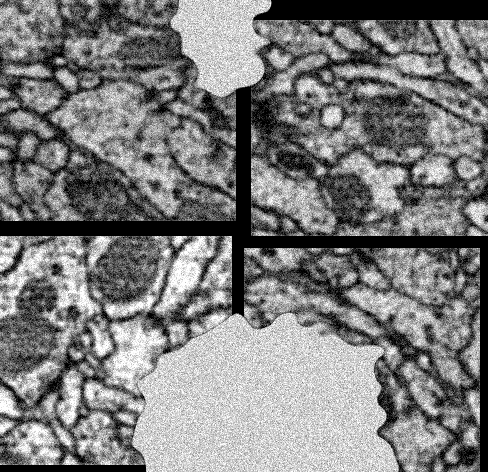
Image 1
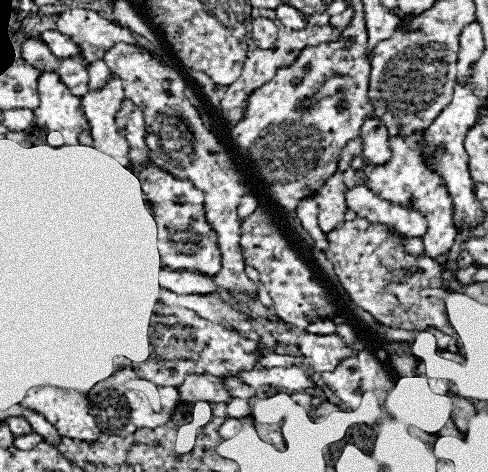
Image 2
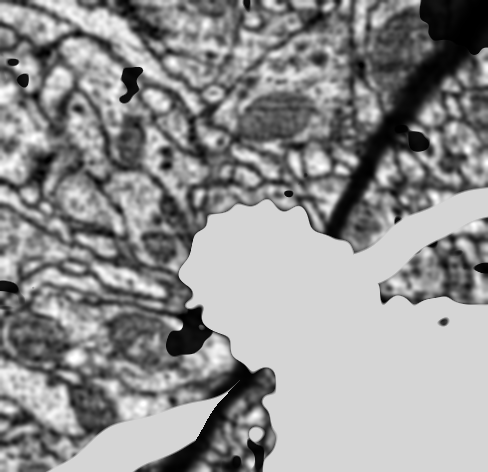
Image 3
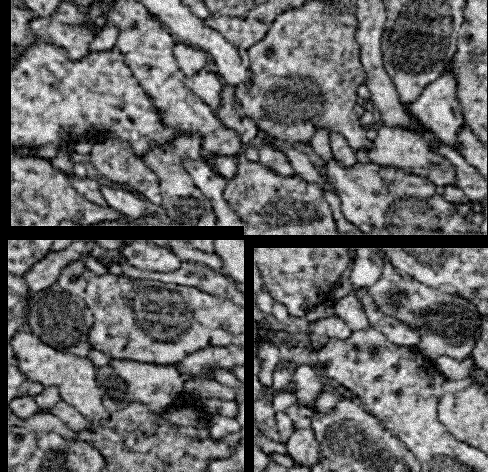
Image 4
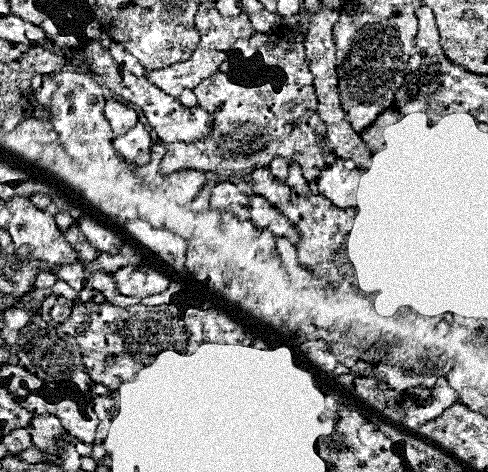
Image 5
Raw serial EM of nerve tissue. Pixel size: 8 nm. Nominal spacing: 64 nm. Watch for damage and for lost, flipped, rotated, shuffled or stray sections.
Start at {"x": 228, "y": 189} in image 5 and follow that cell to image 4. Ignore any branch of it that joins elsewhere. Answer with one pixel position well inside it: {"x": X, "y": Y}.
{"x": 270, "y": 157}

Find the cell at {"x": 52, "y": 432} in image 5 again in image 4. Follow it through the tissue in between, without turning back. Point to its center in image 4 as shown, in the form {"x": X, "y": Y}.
{"x": 47, "y": 400}

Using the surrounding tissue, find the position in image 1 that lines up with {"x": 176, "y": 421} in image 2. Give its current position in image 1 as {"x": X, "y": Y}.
{"x": 415, "y": 205}

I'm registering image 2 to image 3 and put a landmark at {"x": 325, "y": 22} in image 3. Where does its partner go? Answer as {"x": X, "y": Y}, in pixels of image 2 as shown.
{"x": 333, "y": 43}

